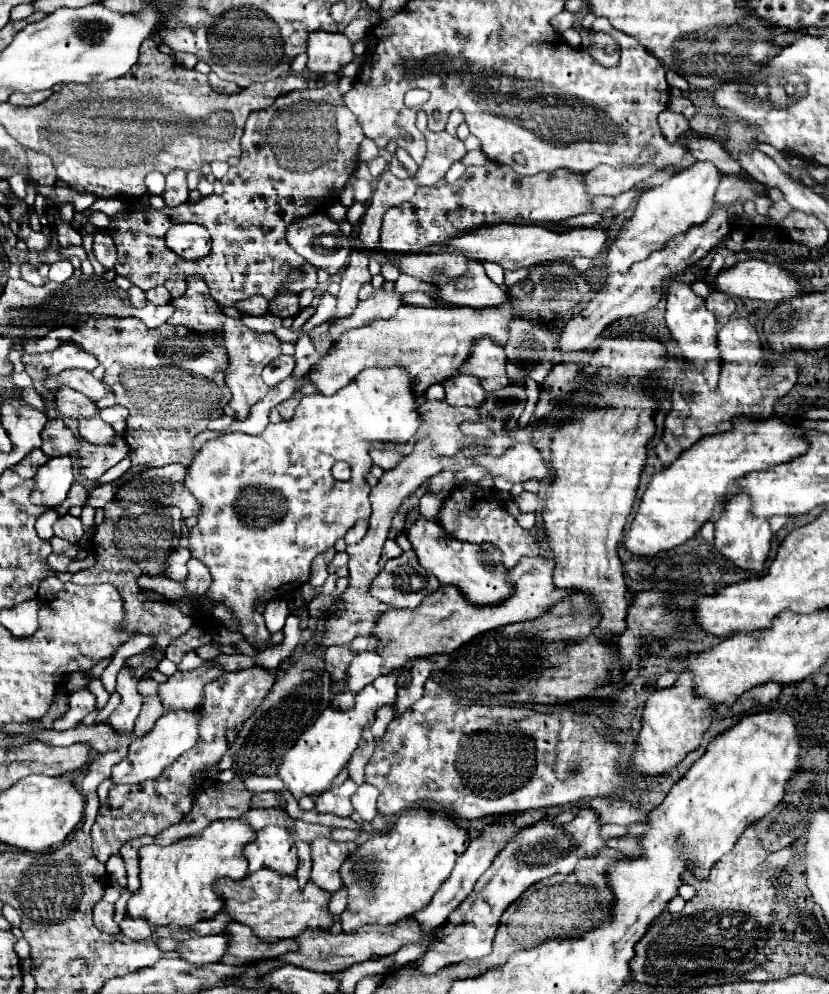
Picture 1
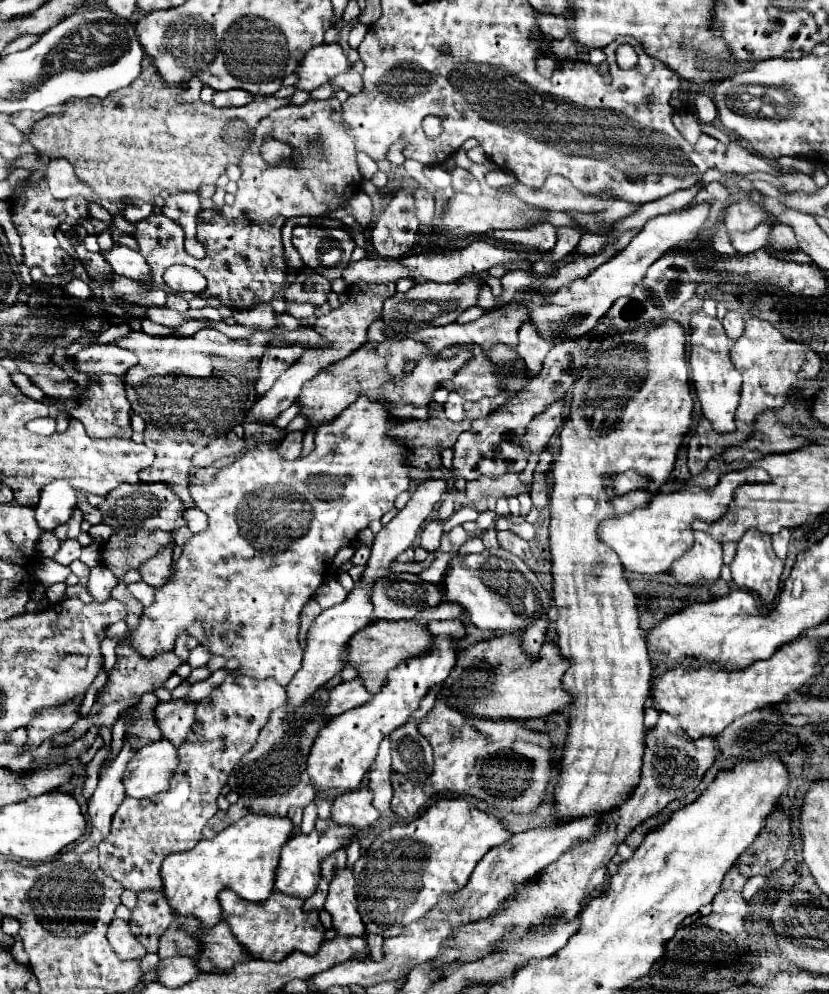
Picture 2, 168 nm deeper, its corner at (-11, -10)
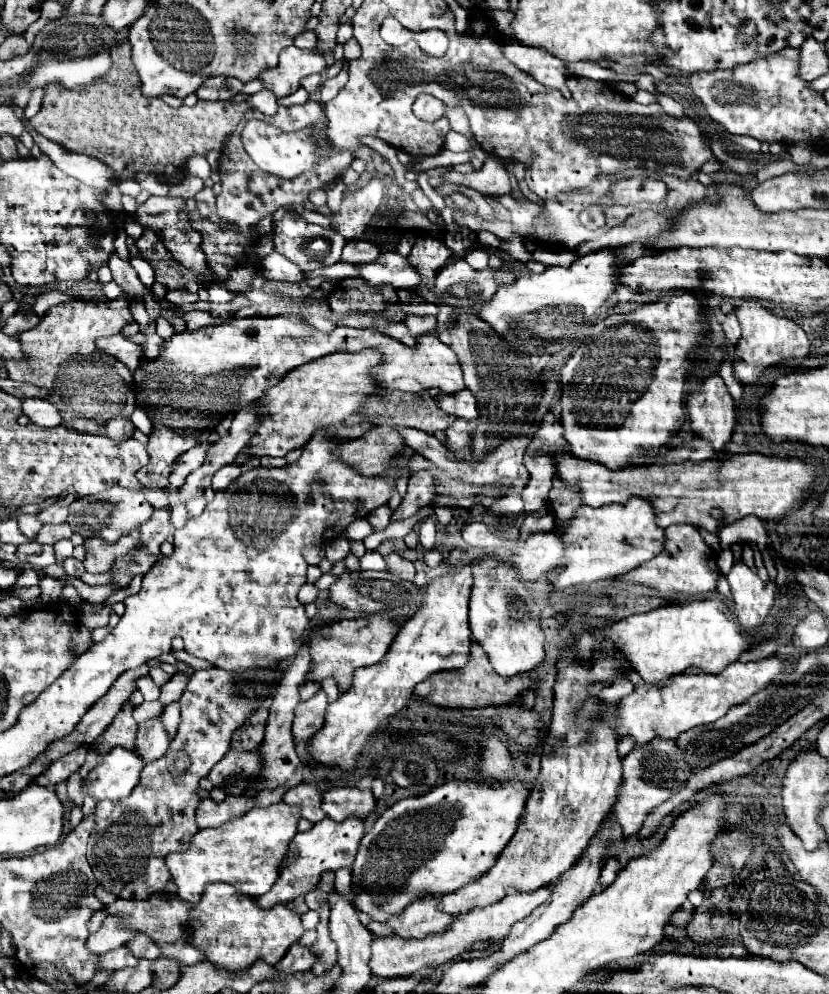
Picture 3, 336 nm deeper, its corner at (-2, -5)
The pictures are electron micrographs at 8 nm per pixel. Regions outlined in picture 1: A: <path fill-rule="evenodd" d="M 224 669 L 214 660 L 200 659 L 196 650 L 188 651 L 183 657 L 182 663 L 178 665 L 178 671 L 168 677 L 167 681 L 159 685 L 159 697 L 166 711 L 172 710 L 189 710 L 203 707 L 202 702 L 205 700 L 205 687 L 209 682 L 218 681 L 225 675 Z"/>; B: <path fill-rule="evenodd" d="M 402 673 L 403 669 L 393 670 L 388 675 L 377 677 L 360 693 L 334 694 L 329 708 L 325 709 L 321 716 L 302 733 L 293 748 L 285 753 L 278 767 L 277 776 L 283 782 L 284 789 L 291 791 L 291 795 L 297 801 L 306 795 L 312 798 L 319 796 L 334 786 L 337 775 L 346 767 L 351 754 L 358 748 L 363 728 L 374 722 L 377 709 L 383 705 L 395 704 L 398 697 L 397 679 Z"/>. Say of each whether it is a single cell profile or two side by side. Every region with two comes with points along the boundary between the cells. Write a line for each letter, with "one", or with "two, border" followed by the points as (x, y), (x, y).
A: two, border (204, 660), (200, 665), (189, 670), (181, 669), (178, 671)
B: two, border (356, 693), (352, 708), (329, 708)

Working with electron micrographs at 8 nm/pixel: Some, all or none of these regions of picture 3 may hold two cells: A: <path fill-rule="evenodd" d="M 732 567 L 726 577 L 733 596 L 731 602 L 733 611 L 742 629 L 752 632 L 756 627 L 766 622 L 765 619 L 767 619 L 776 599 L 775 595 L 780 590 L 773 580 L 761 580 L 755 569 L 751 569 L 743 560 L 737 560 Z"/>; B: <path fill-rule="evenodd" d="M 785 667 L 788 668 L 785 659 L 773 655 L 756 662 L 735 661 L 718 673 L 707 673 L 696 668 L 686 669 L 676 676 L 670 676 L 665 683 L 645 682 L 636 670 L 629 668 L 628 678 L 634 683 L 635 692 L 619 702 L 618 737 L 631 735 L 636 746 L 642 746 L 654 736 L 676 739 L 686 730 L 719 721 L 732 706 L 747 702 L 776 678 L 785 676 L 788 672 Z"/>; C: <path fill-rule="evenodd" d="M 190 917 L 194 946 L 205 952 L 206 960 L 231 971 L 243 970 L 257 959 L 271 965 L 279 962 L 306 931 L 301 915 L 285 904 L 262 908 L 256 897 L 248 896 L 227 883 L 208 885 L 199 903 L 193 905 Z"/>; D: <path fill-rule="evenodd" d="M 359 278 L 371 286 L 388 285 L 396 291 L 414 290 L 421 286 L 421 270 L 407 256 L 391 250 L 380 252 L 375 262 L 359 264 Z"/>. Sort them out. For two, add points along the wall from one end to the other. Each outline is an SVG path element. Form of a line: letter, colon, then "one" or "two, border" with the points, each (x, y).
A: one
B: one
C: one
D: one

